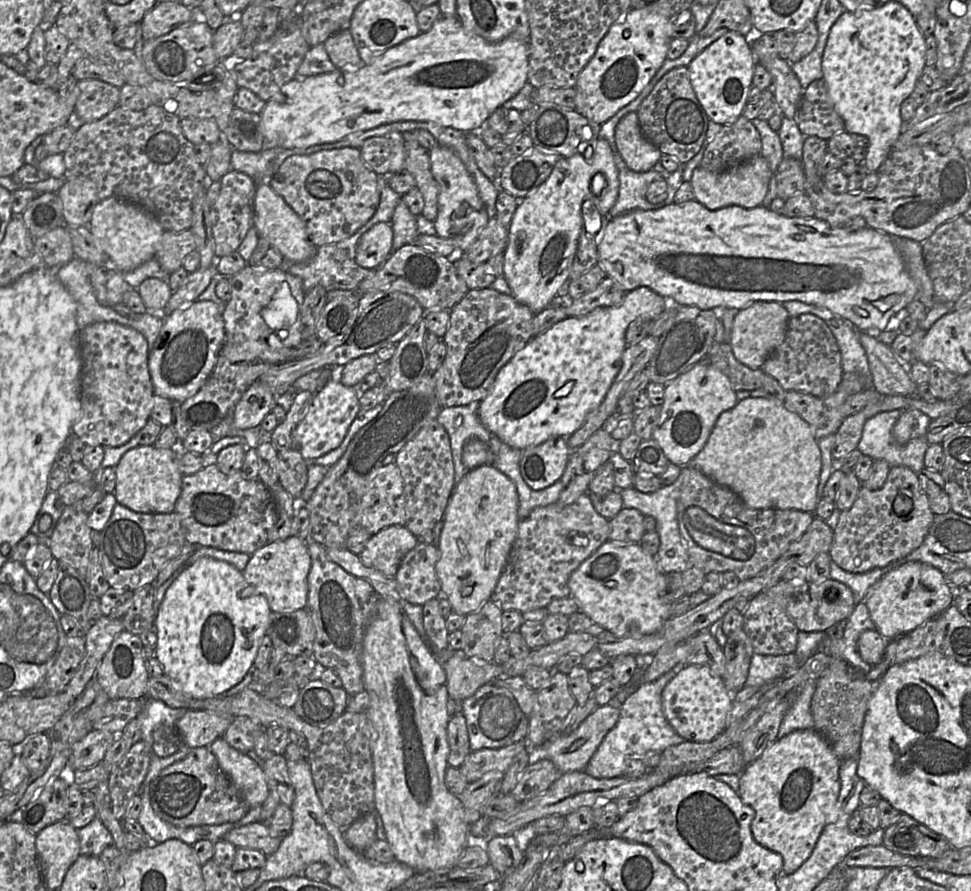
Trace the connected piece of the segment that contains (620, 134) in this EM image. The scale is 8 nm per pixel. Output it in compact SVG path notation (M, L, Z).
M637 112L625 115L617 124L615 141L626 165L635 172L653 169L662 152L643 134Z

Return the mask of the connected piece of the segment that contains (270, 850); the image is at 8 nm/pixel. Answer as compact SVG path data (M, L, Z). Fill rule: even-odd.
M251 823L227 832L223 840L236 848L255 849L269 856L277 851L282 839L272 837L268 824Z

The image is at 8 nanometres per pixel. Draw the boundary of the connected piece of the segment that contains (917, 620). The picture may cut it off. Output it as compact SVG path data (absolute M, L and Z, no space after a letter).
M911 561L886 573L869 588L864 602L876 631L890 641L939 615L953 604L953 599L953 588L940 570L924 562Z

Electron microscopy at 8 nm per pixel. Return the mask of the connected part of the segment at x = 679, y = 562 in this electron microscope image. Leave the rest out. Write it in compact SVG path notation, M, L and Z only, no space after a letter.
M690 465L681 467L681 472L676 481L670 485L662 486L651 493L643 493L635 487L621 489L623 508L634 508L644 516L652 516L656 520L656 531L660 538L660 546L657 552L657 562L663 573L680 572L686 569L688 563L688 551L678 524L678 500L690 475Z

